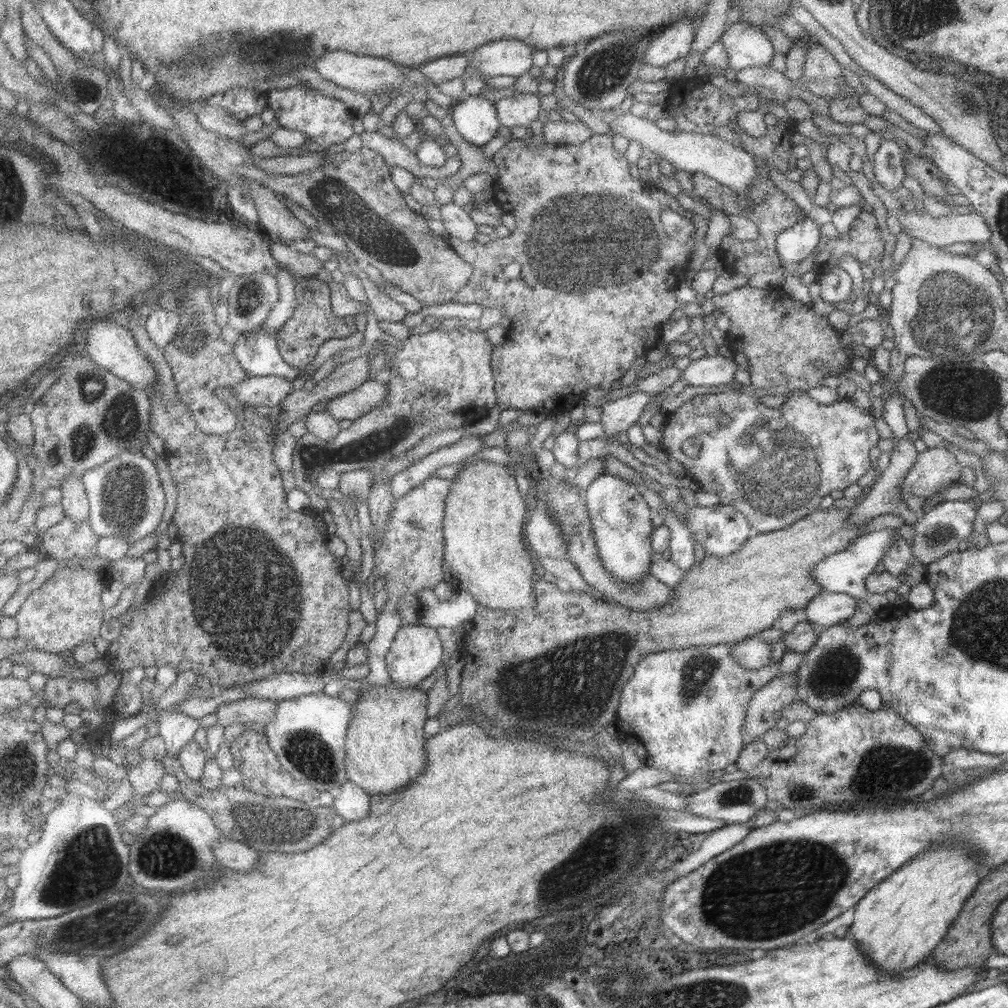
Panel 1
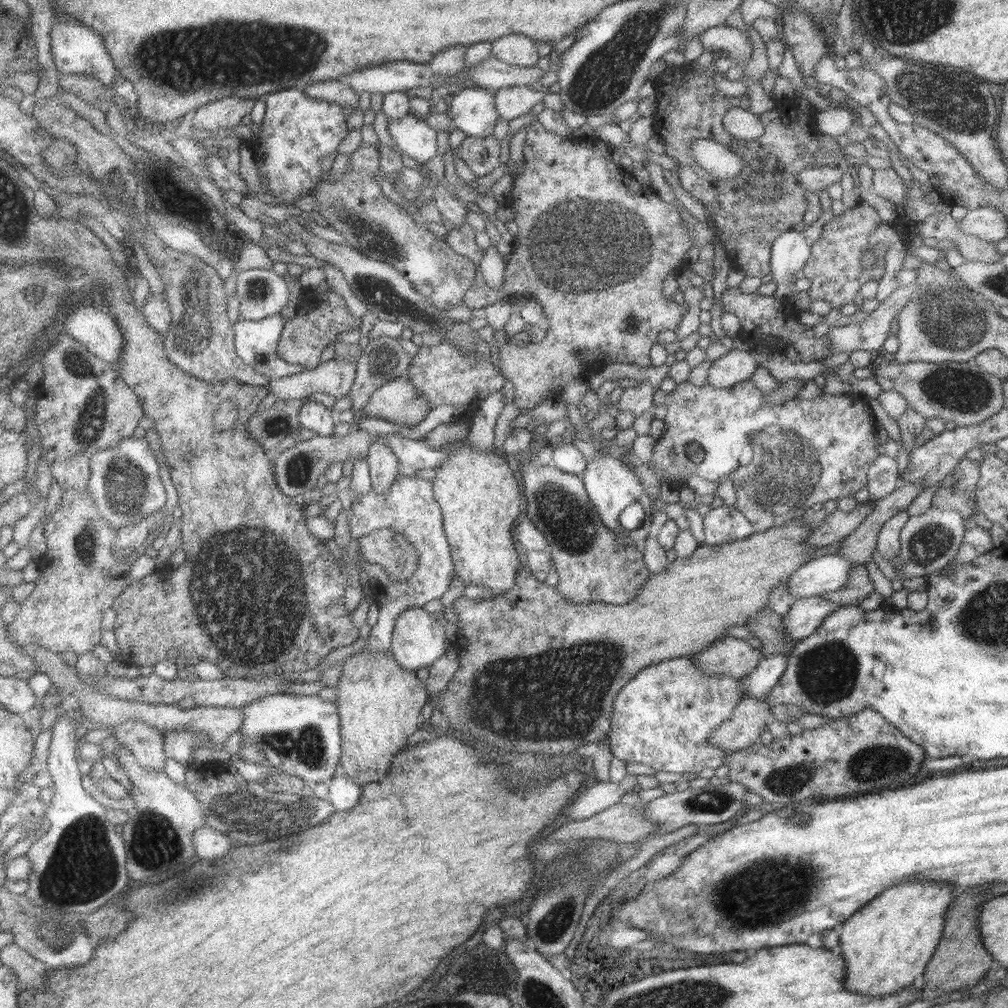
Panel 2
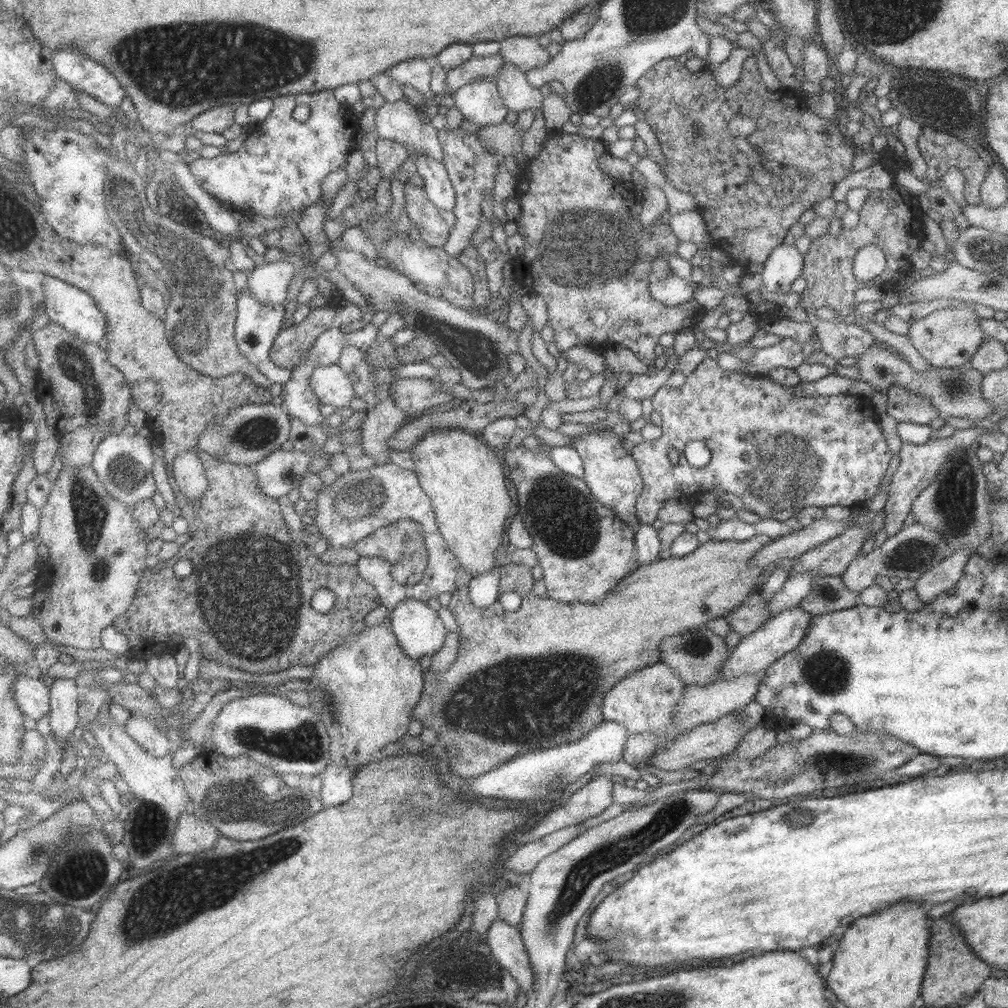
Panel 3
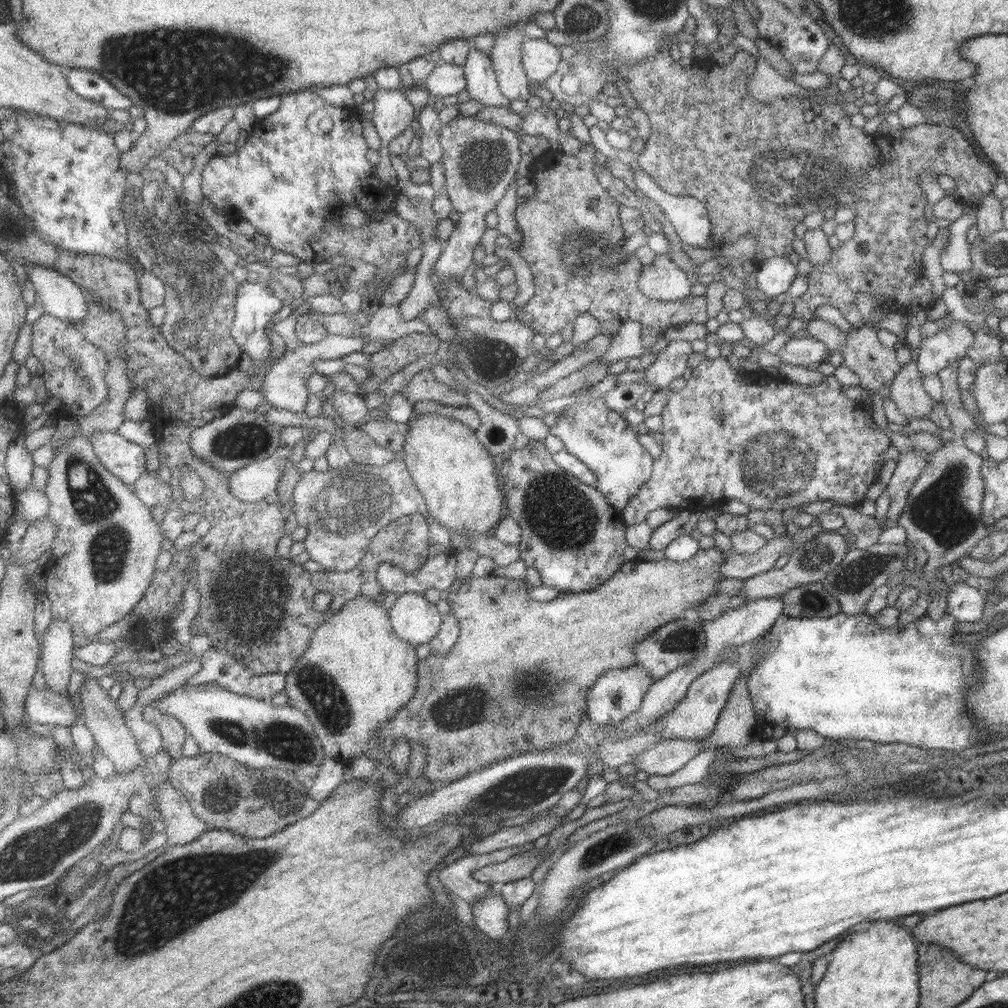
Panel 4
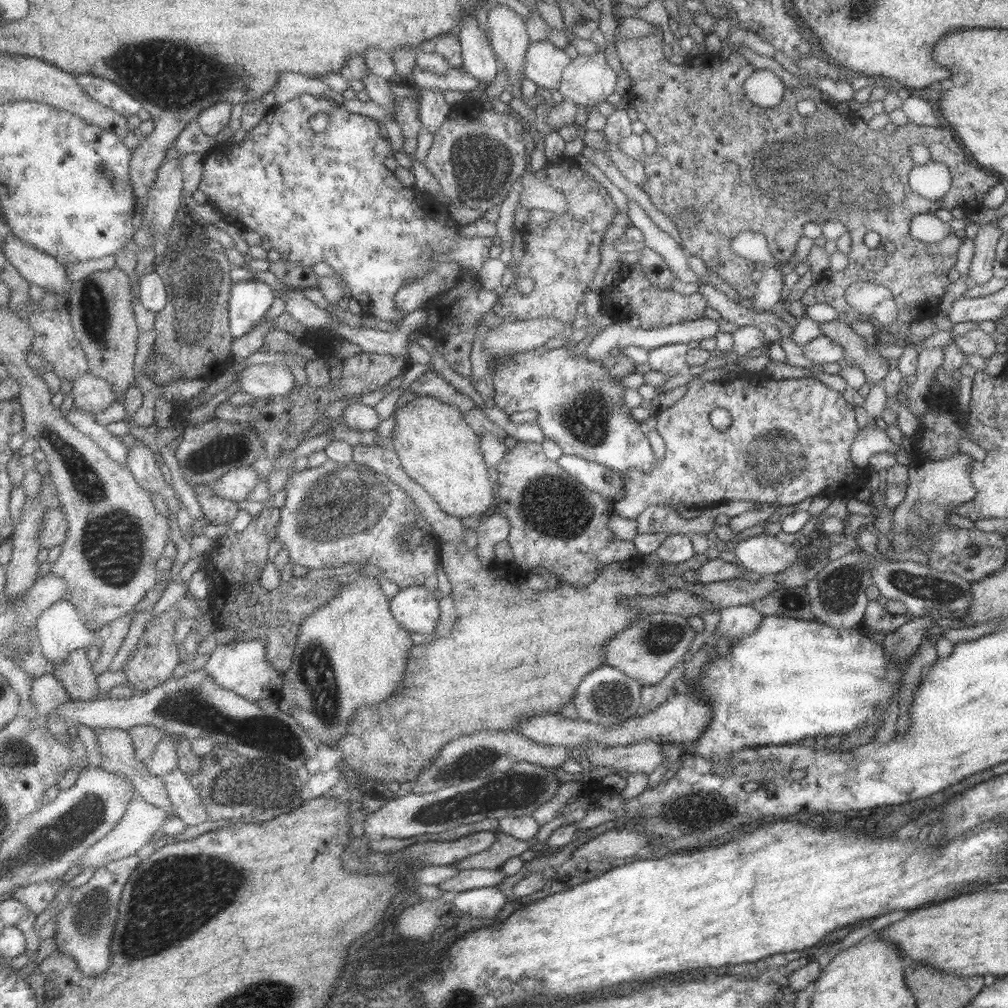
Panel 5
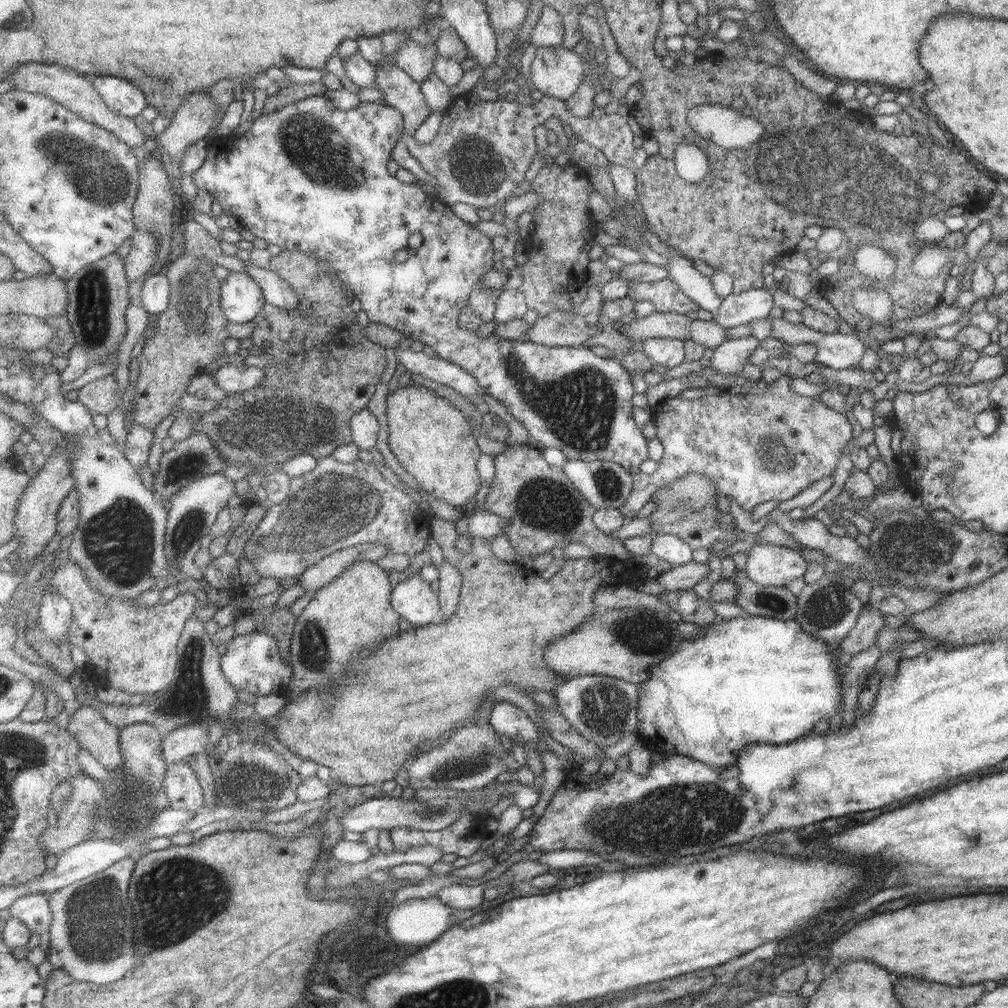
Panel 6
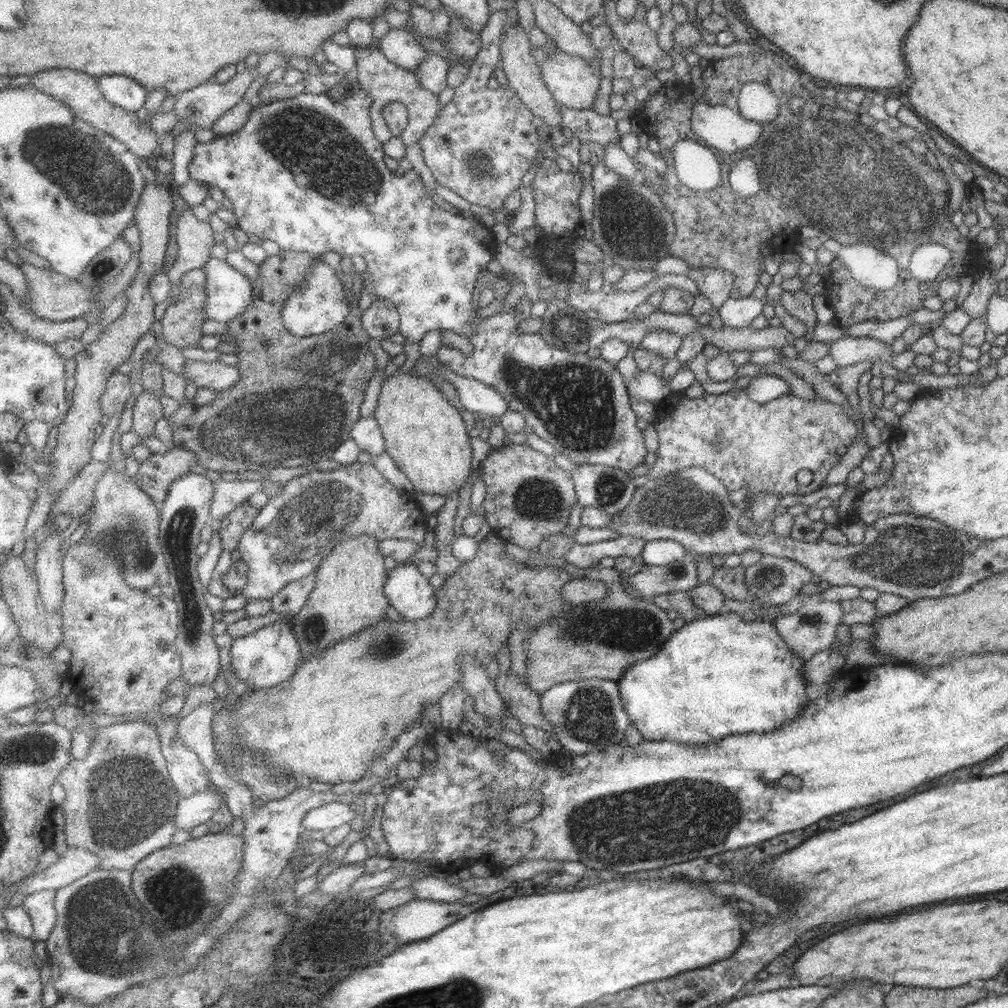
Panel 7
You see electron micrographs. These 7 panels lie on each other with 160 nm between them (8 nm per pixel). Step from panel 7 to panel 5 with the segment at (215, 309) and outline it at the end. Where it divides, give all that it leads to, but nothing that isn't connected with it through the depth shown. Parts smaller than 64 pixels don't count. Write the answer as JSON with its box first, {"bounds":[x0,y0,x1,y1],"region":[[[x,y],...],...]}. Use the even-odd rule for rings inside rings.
{"bounds":[231,278,277,338],"region":[[[257,278],[239,281],[231,290],[231,329],[235,338],[243,338],[263,321],[267,310],[275,302],[277,293]]]}

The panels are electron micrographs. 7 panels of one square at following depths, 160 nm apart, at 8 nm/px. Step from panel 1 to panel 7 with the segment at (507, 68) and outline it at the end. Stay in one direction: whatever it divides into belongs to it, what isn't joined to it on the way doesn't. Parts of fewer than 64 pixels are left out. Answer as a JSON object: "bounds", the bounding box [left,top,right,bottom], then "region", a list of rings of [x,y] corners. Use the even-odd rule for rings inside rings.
{"bounds":[541,47,601,110],"region":[[[558,47],[550,51],[550,58],[541,62],[541,68],[546,85],[559,105],[575,110],[592,108],[601,76],[595,76],[587,61]]]}

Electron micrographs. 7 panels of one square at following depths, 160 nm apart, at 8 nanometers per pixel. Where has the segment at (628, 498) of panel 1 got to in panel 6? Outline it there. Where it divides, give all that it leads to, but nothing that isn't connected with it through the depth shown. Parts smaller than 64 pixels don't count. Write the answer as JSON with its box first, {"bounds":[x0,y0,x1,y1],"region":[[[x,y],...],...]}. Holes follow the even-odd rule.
{"bounds":[193,94,648,473],"region":[[[325,94],[322,96],[311,96],[310,98],[299,100],[298,102],[289,103],[288,105],[285,105],[281,108],[266,109],[260,117],[257,117],[254,120],[252,127],[248,131],[245,131],[243,135],[237,138],[234,136],[228,136],[228,138],[223,138],[223,142],[217,143],[217,146],[215,146],[215,152],[211,152],[211,154],[209,154],[209,158],[207,158],[207,160],[205,161],[203,168],[199,168],[199,170],[196,170],[193,174],[193,177],[194,181],[197,183],[197,186],[200,189],[207,190],[214,198],[218,200],[218,202],[221,204],[221,207],[223,208],[223,211],[233,214],[235,217],[237,217],[239,219],[239,222],[243,224],[243,228],[249,230],[254,236],[262,238],[264,241],[267,242],[267,244],[269,243],[279,246],[281,250],[293,251],[297,249],[301,252],[310,252],[313,253],[316,257],[328,261],[329,264],[333,267],[333,270],[335,270],[335,272],[339,274],[339,277],[343,278],[344,285],[349,286],[349,289],[353,290],[355,298],[362,304],[362,310],[367,312],[367,318],[369,319],[369,321],[385,325],[387,327],[390,327],[391,329],[394,329],[395,331],[398,331],[399,333],[403,333],[408,338],[407,342],[419,341],[423,345],[432,347],[432,349],[437,353],[437,356],[441,359],[446,359],[450,362],[453,362],[454,364],[459,364],[461,368],[473,374],[475,378],[477,378],[477,381],[482,386],[483,390],[485,390],[485,392],[487,392],[489,395],[491,395],[498,401],[501,401],[519,421],[523,422],[524,426],[528,430],[529,435],[533,436],[533,439],[538,441],[538,445],[541,448],[554,447],[555,449],[558,449],[559,451],[564,453],[567,459],[571,460],[581,460],[585,462],[594,460],[609,461],[618,464],[619,466],[622,466],[625,470],[628,470],[630,473],[638,472],[639,464],[641,464],[643,460],[647,460],[648,442],[647,440],[645,440],[645,436],[643,436],[641,430],[637,428],[637,426],[633,422],[633,418],[631,417],[631,410],[633,410],[633,396],[635,394],[634,386],[631,385],[630,374],[627,372],[624,365],[620,363],[619,359],[611,359],[609,357],[599,358],[599,356],[595,356],[595,354],[593,354],[593,352],[591,352],[591,350],[589,350],[589,348],[587,347],[545,346],[543,344],[535,344],[535,342],[529,342],[525,339],[513,341],[510,339],[501,338],[501,336],[498,336],[496,332],[492,333],[490,337],[483,338],[483,336],[479,336],[477,331],[471,332],[469,330],[459,328],[459,314],[461,314],[461,310],[463,310],[463,307],[467,306],[469,298],[471,298],[472,295],[471,292],[473,292],[473,288],[475,288],[475,284],[477,284],[479,280],[482,281],[483,276],[485,276],[485,274],[487,274],[487,272],[489,272],[489,270],[493,268],[494,256],[496,251],[495,248],[493,248],[493,240],[491,240],[491,238],[489,238],[487,234],[483,234],[483,232],[481,232],[481,230],[477,228],[477,225],[469,224],[467,221],[463,220],[462,217],[457,216],[455,214],[455,211],[449,204],[445,204],[443,201],[437,199],[432,194],[425,192],[425,189],[416,184],[415,182],[409,184],[401,182],[401,180],[397,180],[397,178],[395,178],[395,175],[393,176],[393,174],[389,174],[389,170],[387,170],[387,164],[389,164],[389,160],[391,160],[391,150],[395,148],[395,142],[399,142],[400,136],[402,135],[402,132],[404,132],[405,130],[406,120],[402,115],[402,112],[398,108],[393,108],[392,106],[386,105],[385,103],[381,103],[379,101],[363,102],[357,108],[352,108],[351,110],[341,110],[340,108],[337,108]],[[413,232],[419,232],[423,238],[422,245],[418,247],[417,250],[413,250],[413,248],[409,246],[409,238],[411,238],[411,234],[413,234]],[[399,250],[406,250],[406,252],[408,253],[408,259],[403,263],[397,261],[397,252],[399,252]]]}

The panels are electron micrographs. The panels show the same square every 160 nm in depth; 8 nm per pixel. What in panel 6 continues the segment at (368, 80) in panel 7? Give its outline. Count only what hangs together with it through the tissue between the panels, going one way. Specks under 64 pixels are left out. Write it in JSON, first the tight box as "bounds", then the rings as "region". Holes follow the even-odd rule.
{"bounds":[376,59,432,136],"region":[[[391,59],[386,64],[376,66],[376,88],[384,95],[383,103],[402,112],[406,120],[405,132],[411,136],[432,113],[421,90],[422,83]]]}

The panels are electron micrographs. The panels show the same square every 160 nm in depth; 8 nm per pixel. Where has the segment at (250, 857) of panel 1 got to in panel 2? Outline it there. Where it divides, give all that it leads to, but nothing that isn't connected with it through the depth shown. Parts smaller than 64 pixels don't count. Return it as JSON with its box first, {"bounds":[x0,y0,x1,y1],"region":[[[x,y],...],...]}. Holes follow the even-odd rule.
{"bounds":[193,825,234,860],"region":[[[209,825],[195,830],[193,843],[195,843],[196,853],[199,858],[207,860],[223,858],[234,847],[233,841],[228,835],[211,828]]]}

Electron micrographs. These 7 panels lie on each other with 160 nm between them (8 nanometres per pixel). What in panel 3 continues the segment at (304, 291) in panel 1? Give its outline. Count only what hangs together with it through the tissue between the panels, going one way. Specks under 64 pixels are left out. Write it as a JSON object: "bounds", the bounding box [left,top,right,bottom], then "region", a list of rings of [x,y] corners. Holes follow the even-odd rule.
{"bounds":[271,298,363,370],"region":[[[345,298],[340,300],[338,306],[337,304],[335,304],[335,306],[326,304],[323,308],[313,309],[308,317],[300,324],[292,325],[282,330],[281,334],[279,334],[275,340],[274,348],[271,352],[271,359],[279,367],[293,370],[301,364],[303,358],[307,358],[307,354],[311,352],[311,348],[317,344],[317,340],[319,340],[327,330],[338,327],[347,329],[351,323],[362,320],[363,315],[363,310],[361,310],[357,304],[353,304],[353,302],[345,300]]]}

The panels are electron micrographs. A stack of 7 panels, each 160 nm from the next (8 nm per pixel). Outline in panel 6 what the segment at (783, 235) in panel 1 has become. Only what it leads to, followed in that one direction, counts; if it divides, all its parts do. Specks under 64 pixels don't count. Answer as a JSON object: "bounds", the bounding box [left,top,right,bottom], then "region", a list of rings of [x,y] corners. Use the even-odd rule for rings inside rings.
{"bounds":[712,286,773,329],"region":[[[763,286],[741,294],[729,294],[720,303],[712,321],[723,329],[733,329],[741,324],[767,318],[772,308],[773,294]]]}

